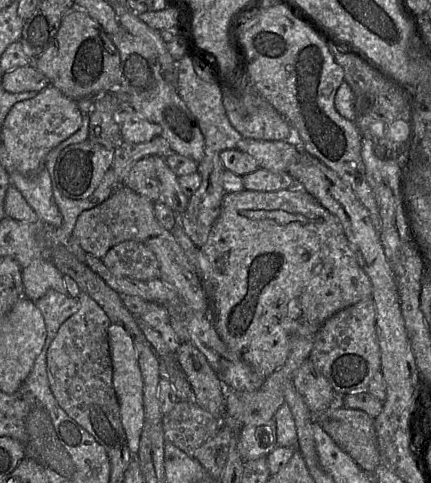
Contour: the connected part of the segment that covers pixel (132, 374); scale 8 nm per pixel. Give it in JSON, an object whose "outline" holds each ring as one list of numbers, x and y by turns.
{"outline":[[111,322,108,327,109,351,112,361,112,382,120,408,122,426,130,452,136,455,144,424,143,378,139,367,133,336,120,324]]}

